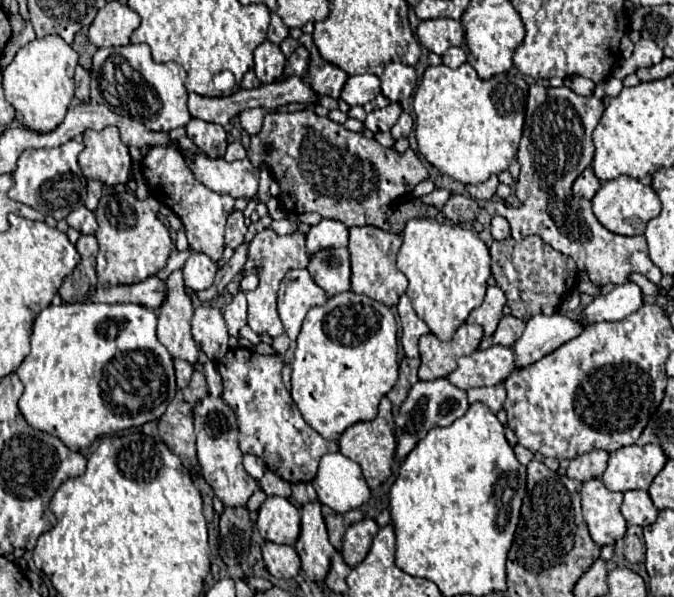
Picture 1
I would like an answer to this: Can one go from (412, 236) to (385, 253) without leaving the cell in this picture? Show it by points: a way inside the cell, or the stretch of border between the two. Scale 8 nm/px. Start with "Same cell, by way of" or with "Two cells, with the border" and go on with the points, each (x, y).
Two cells, with the border (401, 235), (402, 245), (396, 256), (396, 266), (407, 277), (408, 287), (406, 294)

